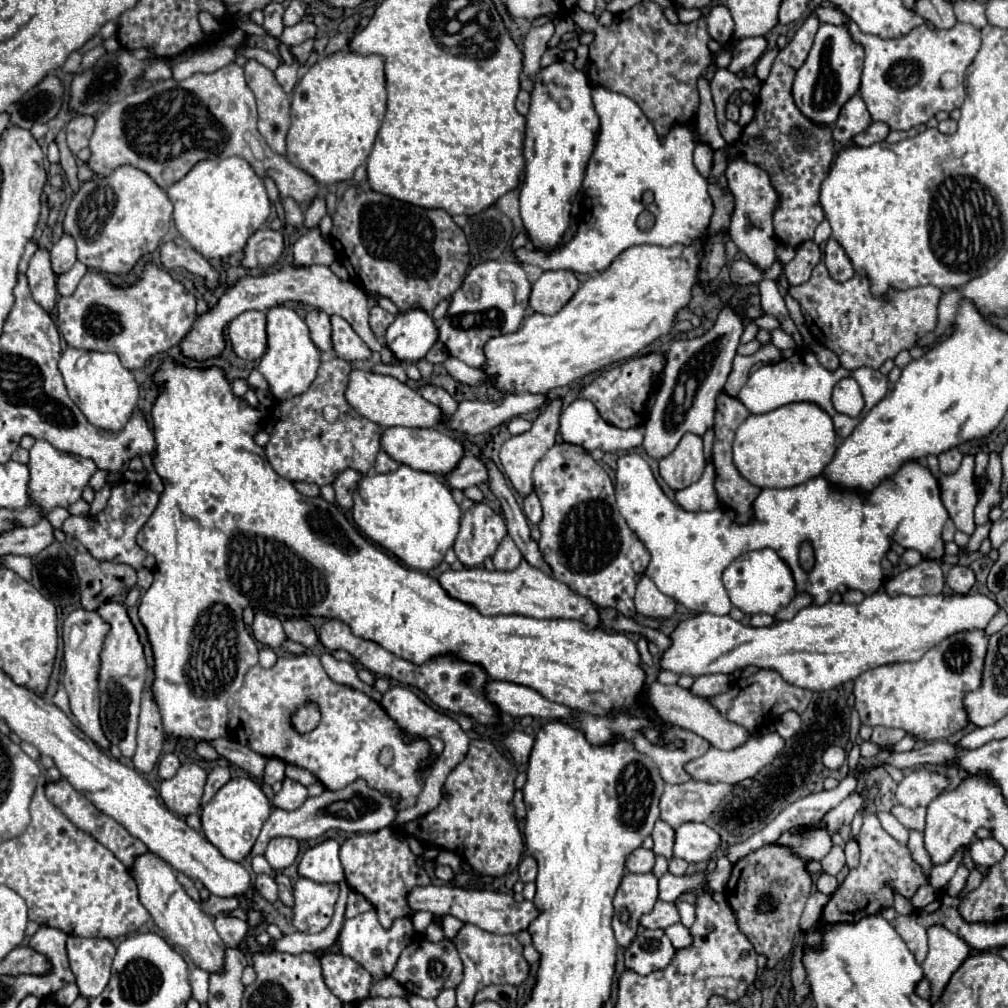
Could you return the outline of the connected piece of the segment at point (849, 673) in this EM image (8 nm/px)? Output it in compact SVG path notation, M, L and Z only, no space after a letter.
M877 592L867 596L861 604L835 604L827 602L823 606L807 606L797 612L797 616L789 622L777 622L767 628L743 626L731 616L715 616L715 614L697 614L681 622L671 634L673 644L661 656L661 668L677 674L715 674L725 672L731 674L737 668L759 666L777 670L789 684L809 688L809 690L831 690L839 684L855 680L859 674L897 662L913 662L921 660L921 656L939 644L941 640L967 630L983 630L989 620L1001 610L1001 606L985 594L935 594L935 596L889 596L887 592Z

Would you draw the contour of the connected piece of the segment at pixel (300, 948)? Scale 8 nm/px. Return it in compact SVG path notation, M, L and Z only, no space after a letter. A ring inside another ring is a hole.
M343 880L341 884L341 894L335 906L335 914L331 924L321 932L321 934L303 934L303 932L295 932L289 936L283 936L281 940L275 942L275 950L279 952L289 952L289 954L301 954L301 952L315 952L315 950L327 950L333 940L339 936L339 930L343 926L343 916L345 916L345 904L347 904L347 894L351 892L351 888L347 886L347 882Z

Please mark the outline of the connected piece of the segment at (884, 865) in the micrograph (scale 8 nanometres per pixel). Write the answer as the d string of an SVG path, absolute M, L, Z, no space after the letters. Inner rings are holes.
M875 814L863 818L863 828L857 836L857 842L861 848L861 864L853 868L845 878L845 882L839 884L839 888L833 892L833 896L823 908L821 924L839 924L839 922L855 924L865 916L873 916L883 908L891 908L895 894L913 898L919 886L929 884L929 878L921 872L921 866L911 858L909 848L891 838L881 828Z

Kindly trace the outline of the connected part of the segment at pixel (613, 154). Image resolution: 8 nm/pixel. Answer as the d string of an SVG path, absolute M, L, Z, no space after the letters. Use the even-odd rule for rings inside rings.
M593 86L593 104L601 120L599 128L599 138L593 150L593 156L589 160L585 180L582 182L582 193L591 202L590 208L582 208L577 217L577 234L571 238L571 242L553 248L553 250L543 250L543 248L517 248L513 250L513 256L519 262L525 264L535 264L541 266L543 270L571 270L579 274L601 274L609 264L627 248L635 244L657 244L657 246L673 246L673 244L683 244L691 246L695 242L707 240L711 216L713 216L713 200L707 190L707 180L697 172L693 166L693 148L695 148L695 134L689 126L673 126L668 135L663 139L657 136L653 124L647 120L647 116L641 112L641 108L629 100L627 96L621 96L617 92L611 92L601 86ZM645 190L651 190L655 194L653 204L649 206L649 212L655 216L655 226L647 232L637 228L637 216L645 210L641 196Z

